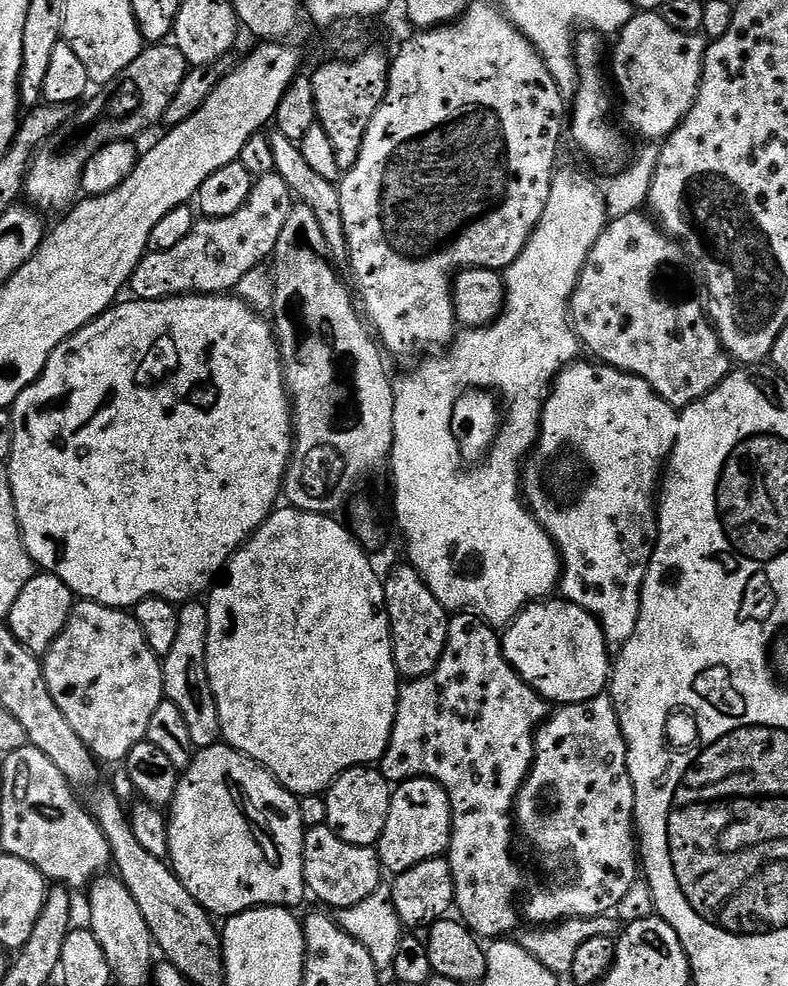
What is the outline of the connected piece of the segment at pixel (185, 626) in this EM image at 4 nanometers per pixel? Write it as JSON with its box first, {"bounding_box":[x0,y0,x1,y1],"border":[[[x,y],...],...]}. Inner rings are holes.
{"bounding_box":[163,602,221,749],"border":[[[188,602],[178,611],[178,638],[174,638],[174,647],[168,656],[163,657],[164,695],[178,710],[182,710],[182,718],[186,718],[186,727],[190,730],[190,742],[193,749],[209,748],[221,743],[220,719],[216,699],[212,697],[212,687],[208,681],[206,670],[206,646],[208,645],[208,609],[203,603]]]}

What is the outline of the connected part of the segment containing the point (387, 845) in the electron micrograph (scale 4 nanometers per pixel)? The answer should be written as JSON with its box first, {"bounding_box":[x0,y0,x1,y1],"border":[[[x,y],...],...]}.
{"bounding_box":[378,776,452,874],"border":[[[420,776],[417,780],[401,780],[395,785],[390,814],[386,818],[386,830],[382,830],[378,851],[380,863],[392,874],[399,874],[418,866],[418,862],[426,862],[443,857],[448,851],[448,843],[452,837],[452,807],[446,790],[436,780],[428,780]]]}

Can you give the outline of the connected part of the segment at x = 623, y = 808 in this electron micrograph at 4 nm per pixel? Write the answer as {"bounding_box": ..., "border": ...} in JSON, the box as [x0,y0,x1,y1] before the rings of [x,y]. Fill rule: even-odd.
{"bounding_box":[514,694,638,926],"border":[[[601,694],[589,701],[578,702],[577,704],[566,704],[557,707],[549,715],[548,719],[536,729],[536,757],[532,763],[528,777],[524,780],[524,785],[520,788],[520,793],[516,795],[516,810],[514,813],[514,824],[522,835],[528,839],[528,844],[536,852],[541,852],[548,860],[553,860],[556,864],[561,864],[564,868],[576,872],[573,880],[568,880],[565,884],[552,884],[548,889],[540,888],[528,901],[523,901],[522,916],[527,923],[532,926],[555,926],[562,920],[573,920],[575,916],[603,916],[611,913],[622,902],[622,897],[630,891],[630,886],[638,878],[638,836],[634,831],[634,821],[636,819],[636,803],[634,802],[634,782],[630,778],[628,769],[628,747],[622,734],[622,726],[618,722],[616,707],[611,695]]]}

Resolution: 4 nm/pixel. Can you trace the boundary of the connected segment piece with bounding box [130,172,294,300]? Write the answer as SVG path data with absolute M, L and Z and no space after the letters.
M277 172L259 177L253 183L250 194L242 206L242 210L234 210L226 218L200 218L193 224L190 234L182 238L170 250L161 252L145 252L138 262L130 281L131 295L138 300L165 300L171 296L219 296L231 293L250 274L250 270L261 267L264 259L271 257L278 246L278 234L282 234L282 226L286 226L286 218L290 218L290 210L294 197L290 186L282 182Z

